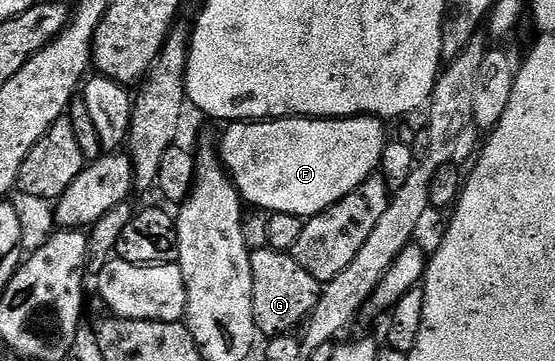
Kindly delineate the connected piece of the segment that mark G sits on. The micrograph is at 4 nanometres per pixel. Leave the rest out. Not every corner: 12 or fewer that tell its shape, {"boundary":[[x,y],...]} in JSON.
{"boundary":[[254,249],[255,324],[292,335],[322,283],[292,253]]}

